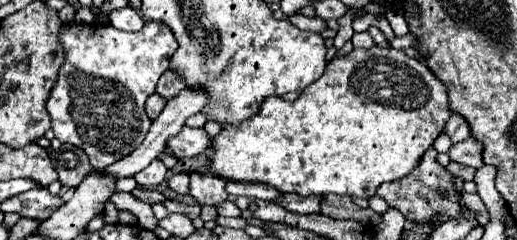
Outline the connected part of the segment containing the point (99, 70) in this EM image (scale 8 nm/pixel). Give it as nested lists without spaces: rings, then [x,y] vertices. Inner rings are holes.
[[[75,21],[65,25],[63,29],[65,31],[59,31],[59,41],[65,49],[65,63],[59,69],[55,89],[51,89],[51,95],[47,99],[51,129],[55,131],[55,137],[59,141],[83,147],[91,159],[93,169],[103,171],[107,165],[135,151],[145,139],[151,127],[151,119],[145,113],[145,99],[155,91],[159,77],[167,71],[169,59],[177,49],[177,41],[171,29],[157,21],[147,21],[145,27],[137,33],[117,31],[115,27],[101,23],[79,25]]]

